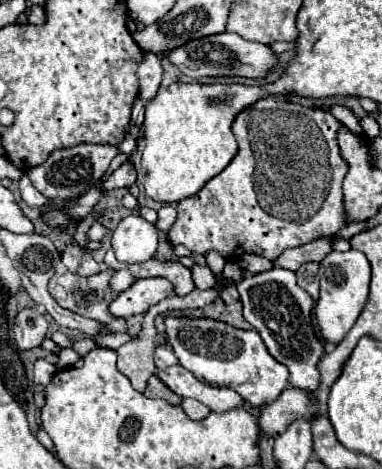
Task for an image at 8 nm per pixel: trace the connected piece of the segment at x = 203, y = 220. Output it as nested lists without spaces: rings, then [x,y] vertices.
[[[275,96],[263,98],[243,110],[233,122],[233,134],[239,144],[237,156],[195,196],[189,196],[175,204],[177,220],[167,230],[169,246],[183,244],[197,254],[207,254],[209,250],[215,250],[225,260],[239,258],[243,254],[257,254],[273,262],[287,248],[303,246],[321,236],[337,234],[339,228],[347,224],[341,184],[349,170],[349,164],[339,152],[339,128],[341,122],[331,112],[305,108],[301,104],[293,104],[285,98]]]

